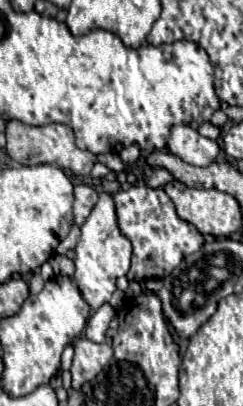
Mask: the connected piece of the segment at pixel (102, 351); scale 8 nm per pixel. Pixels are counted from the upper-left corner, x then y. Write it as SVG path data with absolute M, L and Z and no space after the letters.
M86 337L74 341L74 361L72 361L72 387L80 389L86 381L92 381L104 365L112 359L112 347L108 343L94 343Z

